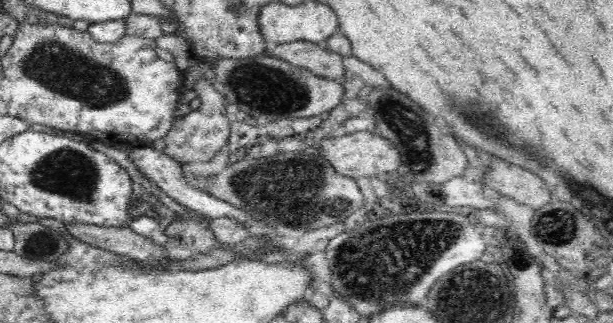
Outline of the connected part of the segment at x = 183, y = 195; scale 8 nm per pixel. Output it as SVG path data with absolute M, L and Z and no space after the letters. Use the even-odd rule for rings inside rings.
M150 144L133 146L132 152L130 152L127 157L129 161L138 166L142 174L149 178L160 190L168 194L175 202L187 206L188 209L195 211L195 213L200 213L205 217L209 217L209 219L229 216L236 218L239 222L244 222L248 226L251 226L251 222L255 222L255 218L251 217L245 210L240 210L228 202L225 202L223 199L215 198L213 195L203 191L203 189L197 189L197 187L189 185L189 183L185 181L185 177L183 177L181 165L179 165L173 157L156 151Z

